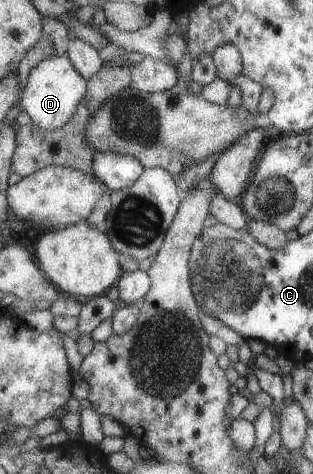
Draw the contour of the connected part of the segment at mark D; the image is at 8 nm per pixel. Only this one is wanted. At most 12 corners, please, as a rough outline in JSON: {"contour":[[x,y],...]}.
{"contour":[[70,56],[34,68],[22,108],[54,132],[78,114],[89,80]]}

